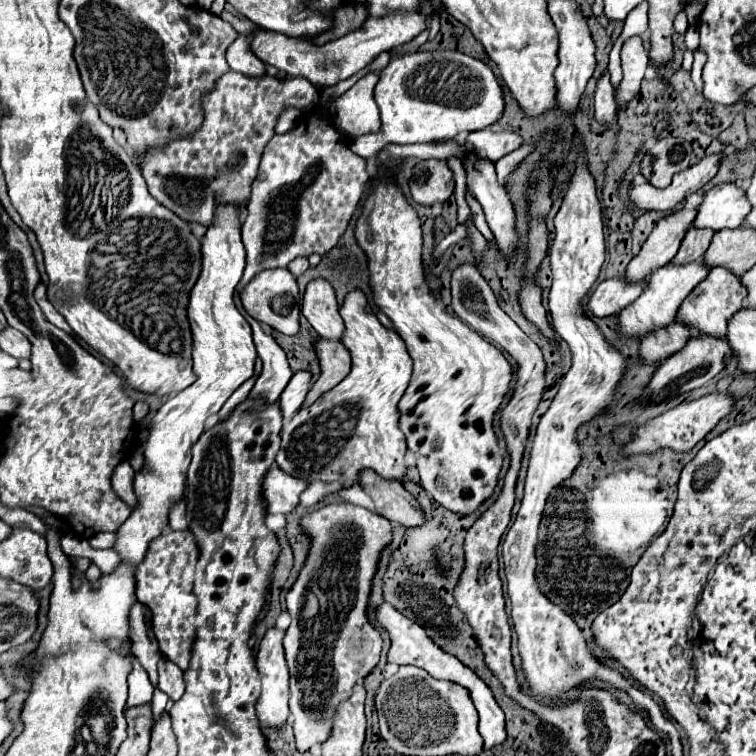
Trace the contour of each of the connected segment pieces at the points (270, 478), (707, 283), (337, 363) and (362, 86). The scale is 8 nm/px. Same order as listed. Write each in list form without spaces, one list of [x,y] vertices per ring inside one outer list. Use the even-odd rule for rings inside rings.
[[[278,465],[270,467],[264,479],[264,499],[267,503],[266,526],[276,532],[286,525],[286,515],[296,509],[306,481],[286,475]]]
[[[712,267],[710,275],[704,279],[704,283],[698,283],[698,287],[684,299],[684,303],[678,309],[676,319],[680,323],[686,323],[694,335],[706,333],[710,337],[724,337],[726,335],[726,323],[728,319],[742,309],[746,297],[746,289],[740,283],[740,277],[732,275],[724,267]]]
[[[318,339],[316,353],[318,353],[318,361],[320,361],[320,377],[308,391],[302,407],[308,407],[314,401],[318,401],[326,391],[330,391],[334,385],[338,385],[340,379],[346,377],[350,371],[350,353],[346,355],[346,347],[340,341]],[[346,361],[348,361],[348,369],[346,369]]]
[[[370,71],[336,99],[336,111],[342,113],[332,115],[334,125],[342,135],[346,135],[348,141],[354,141],[356,137],[366,133],[378,133],[382,127],[378,107],[372,99],[378,79],[380,75]]]

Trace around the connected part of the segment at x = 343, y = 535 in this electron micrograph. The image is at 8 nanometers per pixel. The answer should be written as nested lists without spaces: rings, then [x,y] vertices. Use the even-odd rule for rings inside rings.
[[[332,503],[308,513],[300,523],[312,539],[312,549],[298,581],[286,595],[292,625],[284,637],[284,651],[290,669],[290,713],[296,747],[300,751],[308,751],[316,743],[328,739],[336,705],[350,695],[352,687],[362,681],[380,659],[382,637],[366,619],[366,603],[380,549],[390,543],[390,521],[360,505]]]

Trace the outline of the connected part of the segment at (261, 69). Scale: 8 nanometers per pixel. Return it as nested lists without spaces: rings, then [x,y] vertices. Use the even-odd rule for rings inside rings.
[[[238,35],[238,39],[228,47],[226,59],[230,69],[242,75],[266,75],[266,65],[250,51],[250,43],[244,35]]]

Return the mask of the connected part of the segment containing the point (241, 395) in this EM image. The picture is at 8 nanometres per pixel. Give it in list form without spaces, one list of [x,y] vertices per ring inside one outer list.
[[[254,373],[250,379],[246,379],[246,381],[244,381],[244,383],[242,383],[242,385],[240,385],[232,395],[230,395],[230,399],[228,399],[228,401],[222,405],[222,409],[218,411],[218,417],[220,417],[220,419],[228,417],[228,415],[230,415],[230,411],[232,411],[240,401],[244,401],[244,399],[246,399],[246,395],[250,393],[250,389],[252,389],[252,385],[256,383],[256,379],[258,379],[258,375]]]

